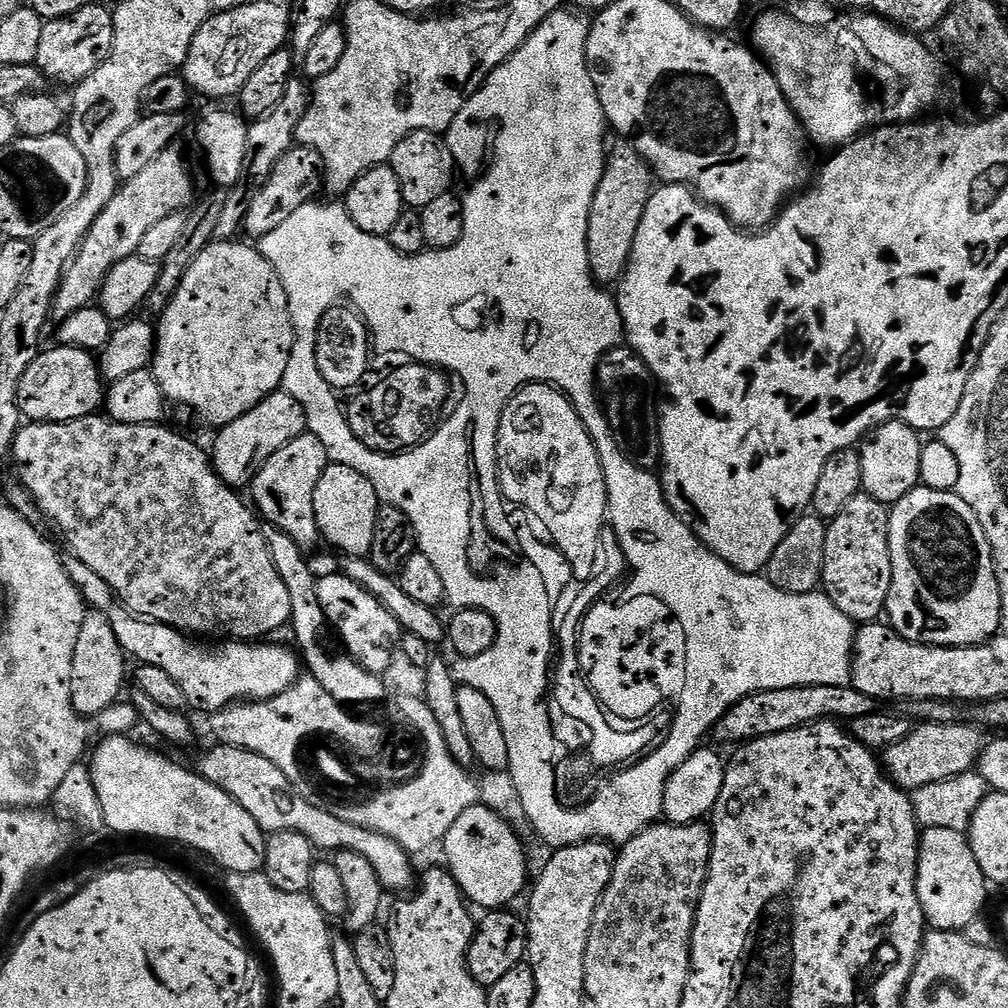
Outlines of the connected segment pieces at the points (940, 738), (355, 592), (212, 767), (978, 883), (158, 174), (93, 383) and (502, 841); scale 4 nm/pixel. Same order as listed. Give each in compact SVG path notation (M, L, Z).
M920 722L902 742L884 749L882 764L890 779L911 794L922 786L930 786L930 782L942 782L961 776L964 772L973 771L977 767L985 743L985 733L968 722L954 724Z
M343 574L321 575L316 581L316 593L324 611L324 619L332 628L336 627L341 642L348 647L347 655L357 660L367 672L384 674L402 635L398 618L394 618L394 614L390 614L390 610L386 610L386 606L382 606L374 594Z
M217 743L213 747L209 752L201 754L200 761L194 764L195 771L199 772L202 778L206 778L206 782L218 786L218 790L234 798L234 802L238 802L238 806L242 806L242 810L246 810L246 814L250 814L250 818L258 822L265 834L297 832L305 836L317 850L354 850L354 854L362 854L362 858L366 858L366 862L374 866L378 882L382 882L382 886L389 893L407 893L417 883L418 876L412 873L413 857L398 842L372 829L344 822L341 818L328 814L326 810L318 809L312 802L300 796L288 783L282 770L262 754L226 744Z
M924 828L920 837L920 853L916 863L916 893L924 911L924 919L937 932L962 932L963 928L982 916L990 885L985 880L968 845L968 837L958 830Z
M176 151L162 153L157 160L150 162L150 166L146 166L146 170L142 170L142 174L123 181L114 202L110 202L110 206L106 206L106 210L98 214L98 222L90 226L76 255L64 269L64 280L56 291L54 301L57 317L63 318L89 307L99 297L100 288L112 267L135 256L142 238L146 238L146 233L153 226L170 214L184 212L193 207L197 199L196 184L188 173L188 164L184 161L183 154Z
M55 346L41 351L40 357L30 362L30 370L18 382L18 406L25 421L33 424L53 424L86 418L105 403L106 381L100 375L97 357L82 348Z
M476 803L462 811L445 834L442 849L448 859L447 871L452 873L465 901L472 903L473 900L480 910L500 910L511 905L508 903L520 891L525 891L529 883L528 860L524 857L524 844L520 840L515 829L485 803Z

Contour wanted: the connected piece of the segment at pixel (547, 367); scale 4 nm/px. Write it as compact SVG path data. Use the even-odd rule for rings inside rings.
M561 10L556 12L550 18L546 18L534 30L534 34L530 34L530 38L523 46L509 58L505 64L498 66L488 76L487 82L477 90L462 106L460 113L454 118L454 122L448 127L446 139L448 141L448 149L452 152L452 157L456 159L456 167L466 179L472 183L472 189L468 193L463 193L464 201L464 233L462 238L453 246L453 248L442 248L439 250L425 250L419 256L407 256L398 250L394 250L394 246L390 246L387 239L374 234L366 234L361 228L356 225L350 218L347 207L340 202L332 202L336 204L320 204L321 202L313 202L302 206L302 210L286 218L286 222L282 222L282 226L278 226L278 230L274 230L270 234L266 234L258 242L260 252L266 258L266 262L270 262L270 266L274 266L274 270L278 274L278 278L282 282L282 290L286 290L286 302L290 306L290 314L292 315L292 325L294 326L294 350L290 354L290 363L286 366L286 374L284 375L283 391L289 392L294 398L298 398L298 402L302 402L302 410L306 410L306 418L308 419L308 432L318 438L318 442L322 442L322 446L326 446L326 454L329 461L342 466L350 466L354 470L358 470L358 474L362 474L374 486L374 490L378 494L378 498L387 507L397 508L402 510L402 514L406 514L406 518L410 518L410 522L416 531L416 543L418 552L425 555L426 558L434 564L434 569L438 572L442 582L444 583L444 600L447 603L452 603L453 609L461 608L477 608L478 610L486 610L486 614L490 614L496 620L498 626L498 638L494 642L494 646L490 646L490 650L486 650L486 654L478 654L478 658L470 658L469 660L460 658L451 665L453 678L457 685L465 688L473 688L474 690L482 690L482 694L486 694L486 698L490 698L490 702L494 702L494 710L498 710L498 722L502 722L502 731L506 734L506 746L510 746L510 762L508 763L507 772L514 780L514 786L517 787L517 792L522 800L523 809L526 810L526 818L528 819L531 831L536 831L546 843L549 844L549 849L555 850L565 848L571 844L580 844L584 840L602 840L611 842L613 845L622 846L630 838L634 838L644 828L650 824L655 824L661 819L664 807L662 806L662 798L664 797L664 787L668 781L668 775L674 770L678 770L678 766L682 766L682 762L686 762L686 758L690 758L690 754L695 748L701 747L704 735L708 731L715 729L721 718L734 707L742 698L746 698L755 692L765 692L766 690L786 690L790 686L842 686L849 683L852 678L852 643L856 637L857 625L850 619L846 618L846 614L842 614L842 610L838 610L838 606L834 606L834 602L830 602L830 598L824 595L823 591L807 592L806 594L790 594L778 590L771 582L763 575L753 574L750 572L740 572L734 566L730 566L722 558L718 558L718 554L714 554L708 549L704 543L692 533L691 524L682 522L682 518L678 518L678 514L674 514L674 510L668 505L668 499L664 496L664 485L649 469L640 468L637 464L632 464L622 454L622 450L616 445L616 440L612 436L612 431L608 425L608 418L604 415L604 409L601 401L598 399L598 385L596 383L596 367L598 362L612 348L621 347L624 335L624 319L620 317L620 308L616 305L615 295L607 287L597 284L596 279L592 277L590 270L590 262L588 261L588 243L586 242L586 230L588 229L588 219L590 218L590 206L594 202L594 194L598 190L598 182L602 182L602 174L604 173L604 165L606 163L606 144L604 148L604 132L606 133L606 121L604 111L602 110L602 102L598 102L598 90L594 90L594 82L588 73L588 63L586 62L586 42L588 41L588 30L590 27L589 21L583 15L577 14L575 11ZM341 301L348 301L351 307L363 317L363 321L368 326L374 326L374 344L380 350L391 350L393 353L400 353L405 356L411 352L412 356L426 360L435 360L436 366L442 362L448 365L448 368L454 368L464 376L465 382L468 384L468 398L463 402L462 412L457 411L456 417L444 422L443 427L440 427L435 435L431 435L423 444L417 444L415 448L410 448L395 454L385 454L375 452L372 448L368 448L360 440L359 435L348 424L348 416L340 409L341 398L337 390L331 388L322 378L322 374L318 370L318 362L315 361L316 335L319 332L319 322L323 315L332 307L339 305ZM539 380L544 380L540 384L540 388L544 392L552 392L555 388L564 388L566 395L572 399L572 404L512 404L510 398L519 390L520 384L536 384ZM495 432L500 432L498 438L492 440L492 435ZM494 446L500 448L500 452L494 454ZM497 464L500 468L498 476L502 478L502 484L498 484L498 496L496 496L496 479L492 473L492 467ZM510 522L516 524L510 526ZM514 536L524 536L524 542L532 542L532 540L544 540L548 544L552 544L556 550L550 554L558 554L566 566L568 566L568 580L564 582L564 590L558 590L556 594L574 594L576 602L582 602L582 610L588 612L589 620L586 624L549 624L549 615L546 610L545 591L536 585L536 574L533 564L526 562L524 556L520 556L514 550L516 549L516 540ZM600 664L608 664L608 688L596 688L596 680L592 680L592 676L596 676L596 668L600 668ZM544 688L572 688L572 696L568 696L568 700L550 700L544 694Z

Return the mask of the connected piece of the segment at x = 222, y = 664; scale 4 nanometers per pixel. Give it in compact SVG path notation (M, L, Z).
M69 555L64 560L66 574L80 591L80 597L93 612L106 614L110 627L118 637L125 657L136 659L137 665L158 666L158 670L170 674L182 694L186 694L188 708L197 708L205 714L213 714L237 702L261 701L274 698L286 691L302 675L302 660L291 648L283 648L272 642L201 642L153 620L144 620L129 612L116 598L115 592L86 562Z

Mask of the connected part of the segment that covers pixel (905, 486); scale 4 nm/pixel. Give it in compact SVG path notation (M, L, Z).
M891 420L889 424L872 429L858 448L862 458L863 491L885 506L897 504L907 492L920 484L921 447L921 433L900 420Z

